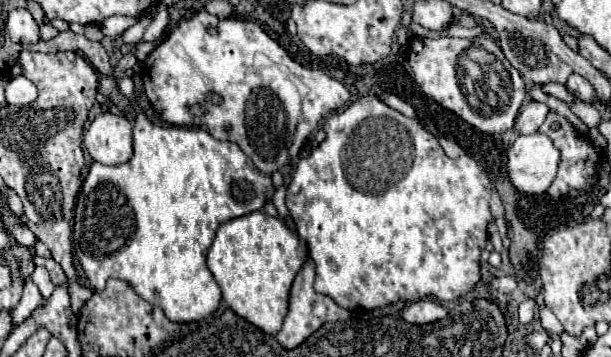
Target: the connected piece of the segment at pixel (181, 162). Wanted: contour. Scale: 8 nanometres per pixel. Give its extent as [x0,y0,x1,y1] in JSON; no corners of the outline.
[73,76,273,322]

